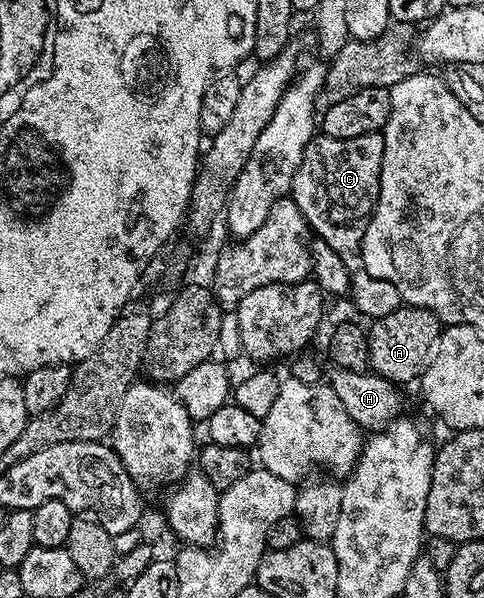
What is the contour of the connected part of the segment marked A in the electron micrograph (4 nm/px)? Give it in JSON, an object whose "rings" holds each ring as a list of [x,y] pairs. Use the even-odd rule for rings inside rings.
{"rings":[[[410,305],[399,306],[395,313],[372,320],[367,327],[371,371],[396,385],[420,380],[442,330],[443,324],[435,313]]]}

